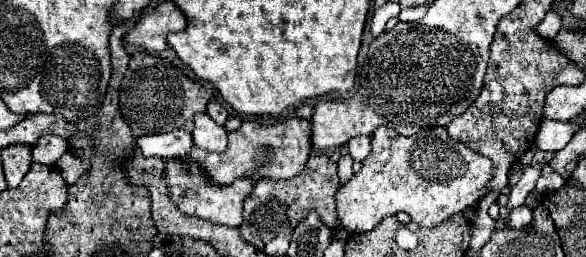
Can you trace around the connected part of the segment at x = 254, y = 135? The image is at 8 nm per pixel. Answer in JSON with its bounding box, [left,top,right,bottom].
[185,118,311,186]

